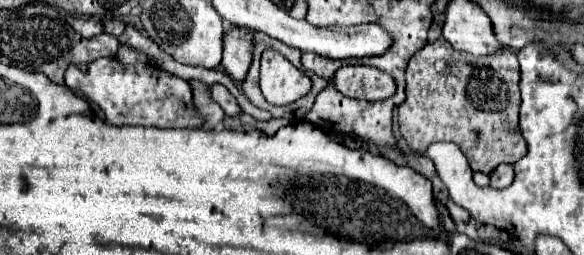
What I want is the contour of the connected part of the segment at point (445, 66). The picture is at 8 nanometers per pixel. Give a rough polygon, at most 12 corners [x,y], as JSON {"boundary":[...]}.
{"boundary":[[442,37],[408,63],[398,125],[490,175],[528,151],[512,49]]}

